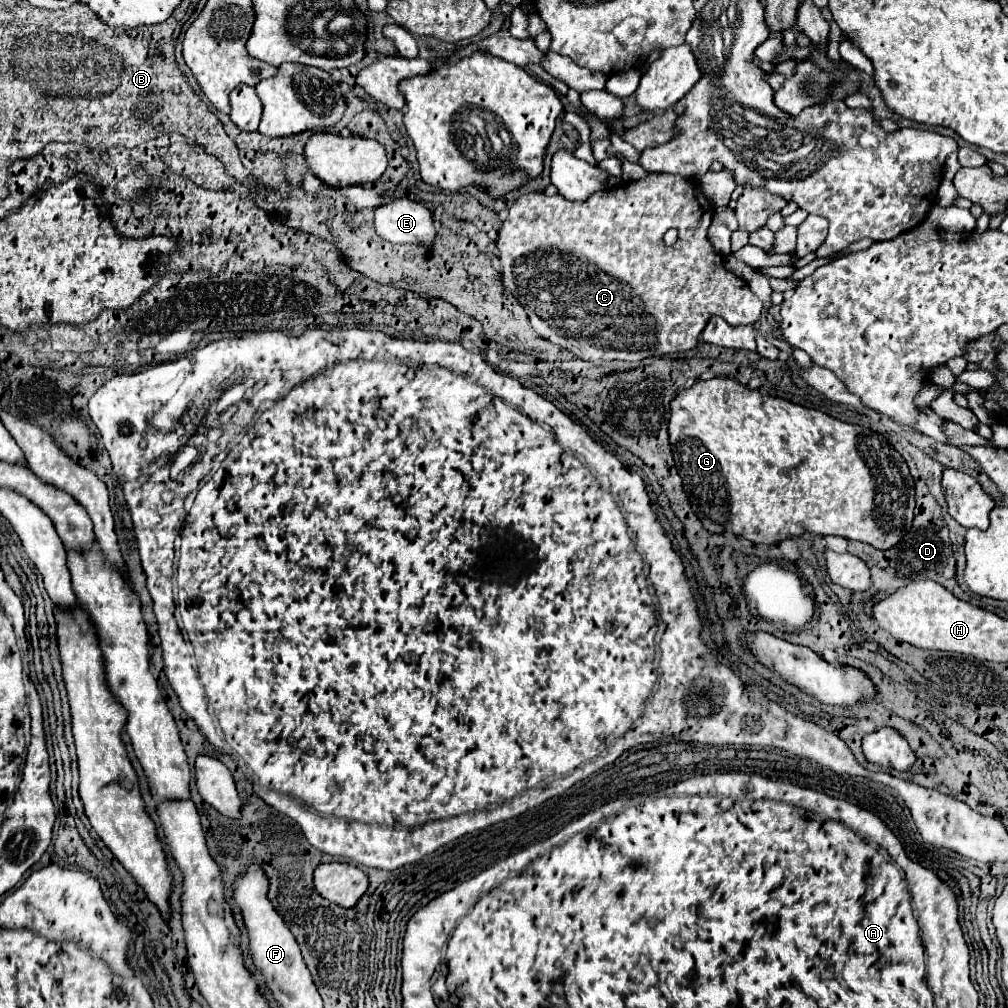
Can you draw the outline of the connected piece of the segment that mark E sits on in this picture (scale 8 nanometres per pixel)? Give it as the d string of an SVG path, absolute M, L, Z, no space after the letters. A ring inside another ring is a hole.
M393 198L373 210L377 234L393 244L425 244L431 246L435 226L431 212L423 202Z

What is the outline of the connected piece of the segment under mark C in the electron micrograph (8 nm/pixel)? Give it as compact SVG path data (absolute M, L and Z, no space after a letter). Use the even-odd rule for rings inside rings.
M649 174L647 178L637 180L637 182L625 182L625 184L621 184L617 188L595 192L583 202L567 200L561 194L547 196L543 192L531 192L531 194L525 194L525 196L521 196L519 200L515 200L511 204L509 214L503 220L501 230L497 232L495 246L499 250L501 284L525 308L533 330L541 338L545 338L545 340L561 346L561 348L567 348L577 358L589 360L593 364L601 364L603 360L637 362L637 360L643 360L643 358L649 358L649 356L685 352L685 350L691 350L691 348L695 348L699 344L699 334L703 332L703 326L707 324L707 320L711 316L721 316L731 326L741 326L741 324L755 324L759 320L759 316L761 316L761 310L763 310L763 302L749 290L747 282L743 278L735 276L733 272L729 272L725 268L725 256L713 250L713 246L711 246L711 242L707 238L707 230L711 226L711 218L713 218L713 204L707 198L703 198L701 188L695 182L691 182L691 180L683 180L679 176L669 176L669 174ZM669 228L677 228L679 230L679 238L677 238L677 242L673 246L665 246L663 244L663 234Z

